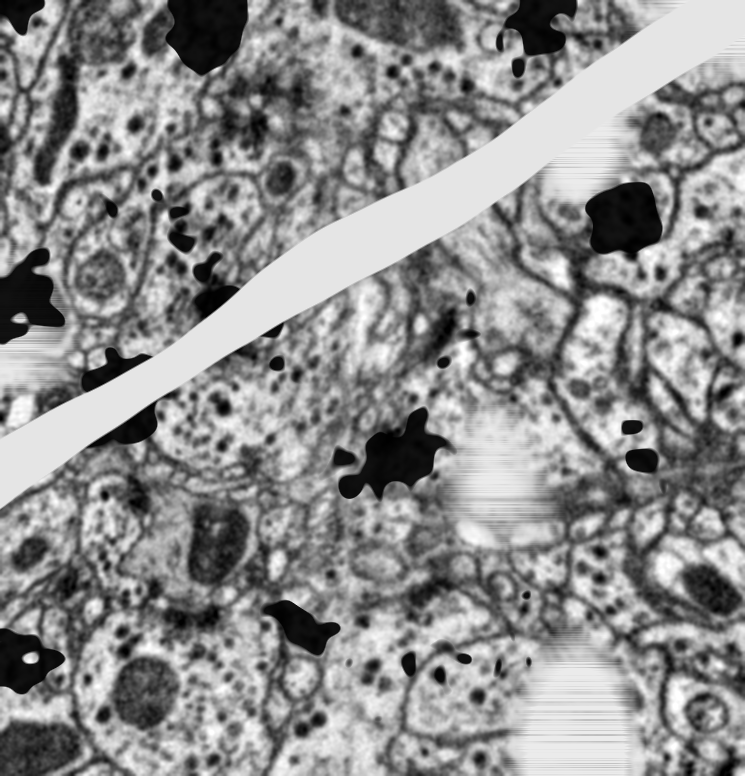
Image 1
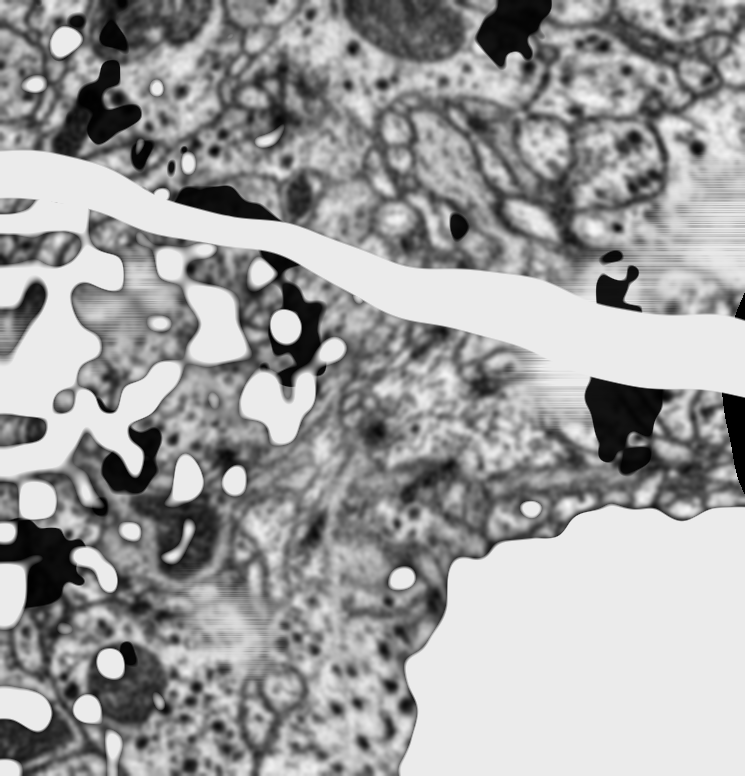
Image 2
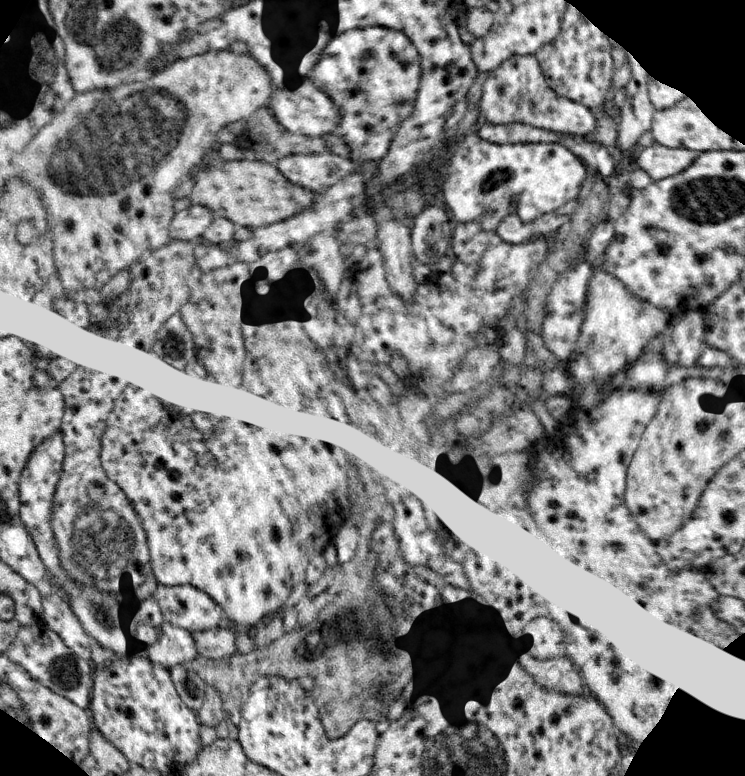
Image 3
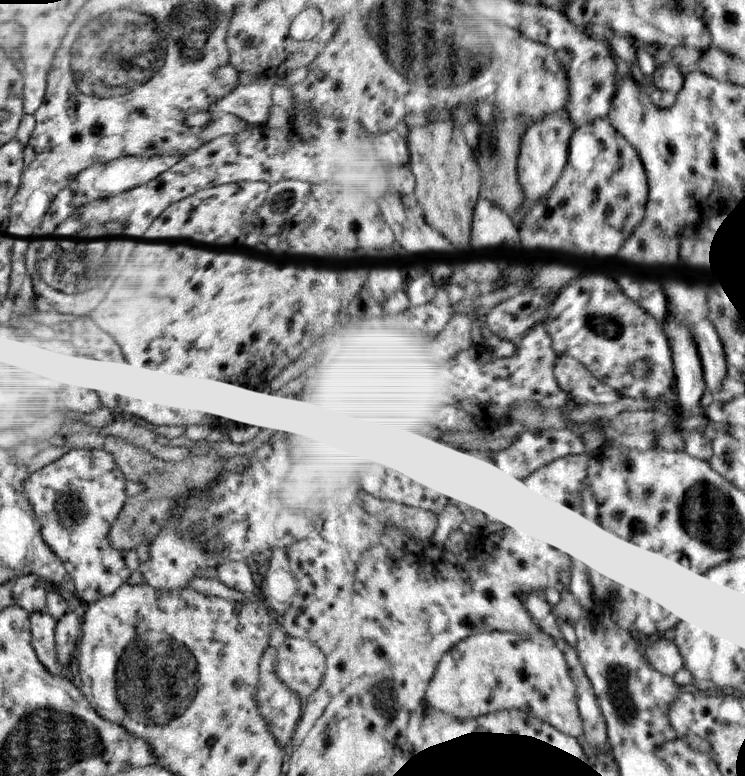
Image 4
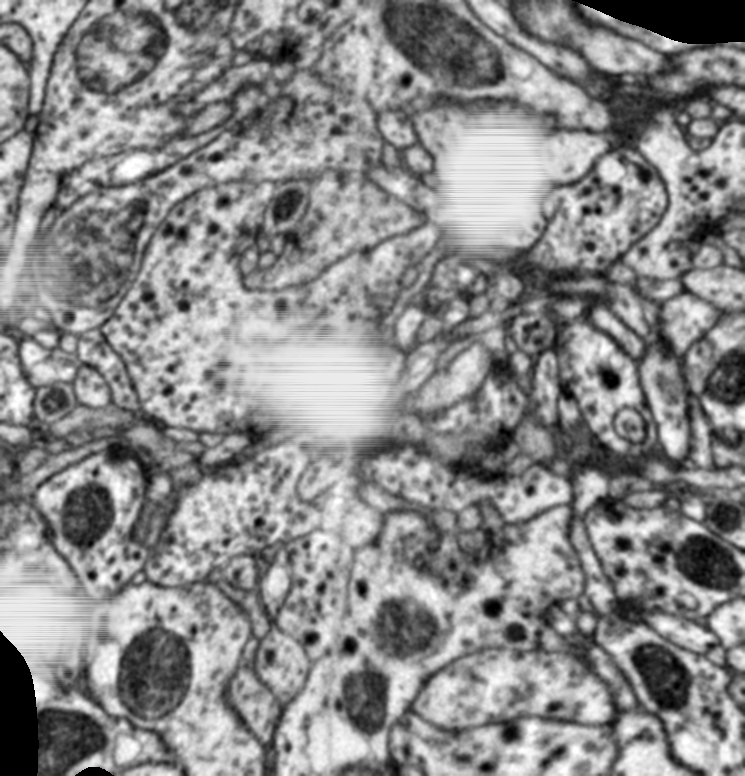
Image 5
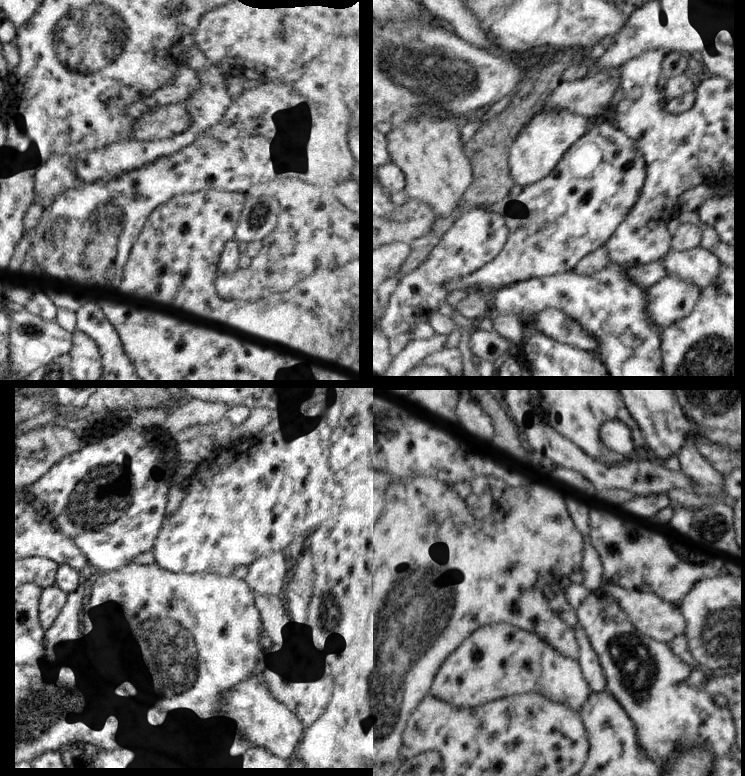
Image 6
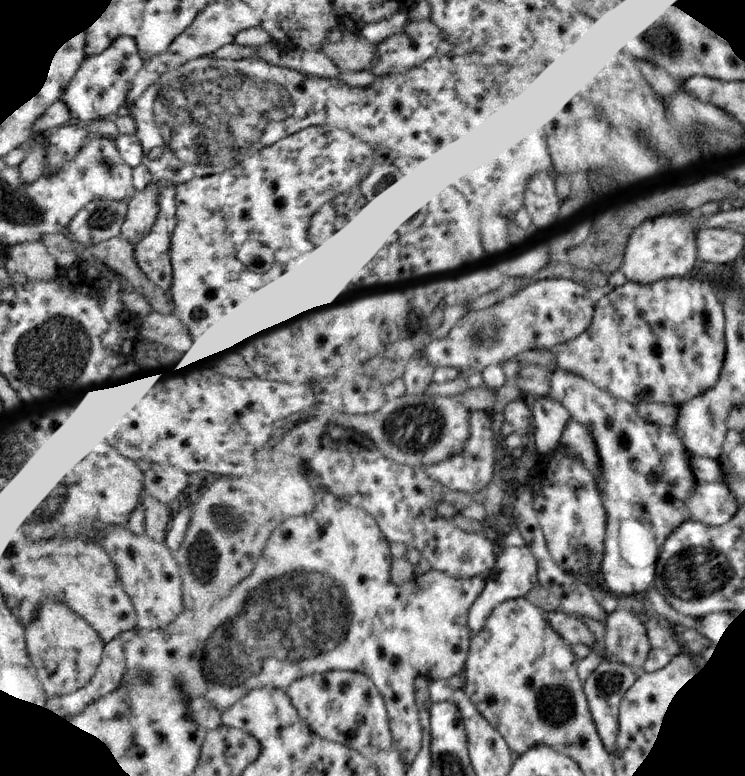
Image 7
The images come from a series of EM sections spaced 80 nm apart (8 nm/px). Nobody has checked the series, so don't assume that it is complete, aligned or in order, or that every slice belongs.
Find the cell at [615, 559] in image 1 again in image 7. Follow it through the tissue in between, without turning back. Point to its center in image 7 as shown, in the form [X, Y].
[522, 676]

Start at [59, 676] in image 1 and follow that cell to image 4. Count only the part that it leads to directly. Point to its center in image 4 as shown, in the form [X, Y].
[41, 629]

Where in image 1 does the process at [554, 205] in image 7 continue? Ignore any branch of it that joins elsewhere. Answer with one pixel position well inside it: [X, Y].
[391, 125]

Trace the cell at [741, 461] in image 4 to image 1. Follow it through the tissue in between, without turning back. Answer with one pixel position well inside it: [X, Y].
[708, 524]

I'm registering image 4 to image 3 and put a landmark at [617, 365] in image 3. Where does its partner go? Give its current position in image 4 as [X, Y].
[514, 571]

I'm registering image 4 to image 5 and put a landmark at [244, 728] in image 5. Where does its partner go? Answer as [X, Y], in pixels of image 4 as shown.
[264, 733]

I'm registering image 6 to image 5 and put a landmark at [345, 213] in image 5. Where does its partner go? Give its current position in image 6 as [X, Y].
[313, 228]

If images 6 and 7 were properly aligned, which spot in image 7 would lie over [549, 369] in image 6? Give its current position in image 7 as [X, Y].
[561, 480]

